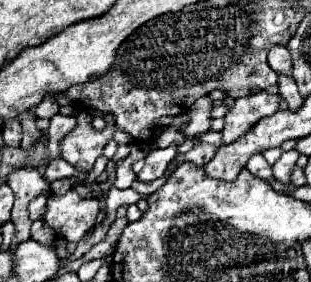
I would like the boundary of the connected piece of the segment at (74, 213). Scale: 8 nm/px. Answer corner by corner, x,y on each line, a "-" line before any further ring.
73,188
65,196
49,196
45,224
67,242
79,242
93,226
99,214
99,200
83,200

